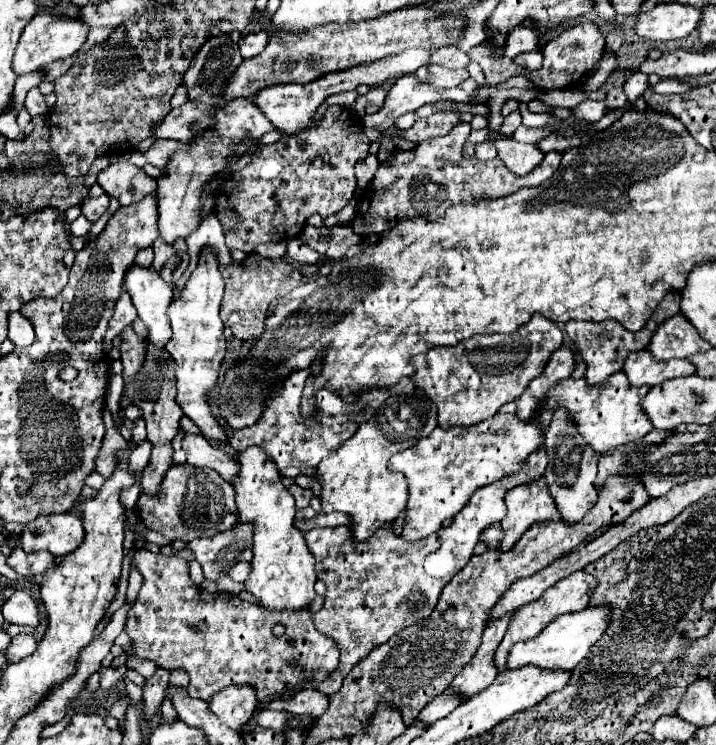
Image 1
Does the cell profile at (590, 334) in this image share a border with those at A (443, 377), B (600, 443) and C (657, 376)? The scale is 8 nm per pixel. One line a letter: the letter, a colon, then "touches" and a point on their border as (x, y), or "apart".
A: touches (563, 331)
B: touches (601, 381)
C: touches (632, 353)

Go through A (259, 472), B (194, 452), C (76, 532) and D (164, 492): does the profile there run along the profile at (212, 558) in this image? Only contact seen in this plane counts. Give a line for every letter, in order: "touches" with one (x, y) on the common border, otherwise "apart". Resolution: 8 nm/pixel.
A: touches (252, 537)
B: apart
C: apart
D: touches (227, 529)

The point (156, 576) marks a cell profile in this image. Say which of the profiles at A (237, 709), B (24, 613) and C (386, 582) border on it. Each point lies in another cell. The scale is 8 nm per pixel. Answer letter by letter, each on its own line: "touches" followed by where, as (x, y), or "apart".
A: touches (238, 684)
B: apart
C: touches (333, 642)

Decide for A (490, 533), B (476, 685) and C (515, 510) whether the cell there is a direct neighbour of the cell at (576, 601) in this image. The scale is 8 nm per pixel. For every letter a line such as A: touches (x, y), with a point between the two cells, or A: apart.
A: apart
B: touches (499, 643)
C: apart

